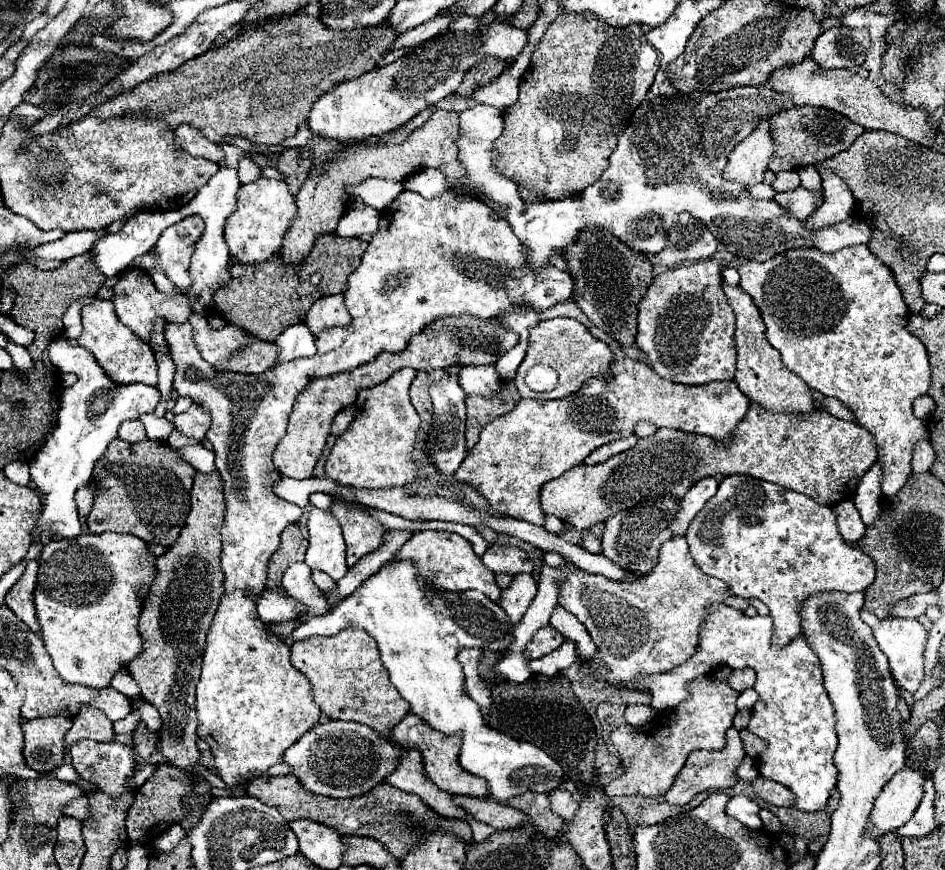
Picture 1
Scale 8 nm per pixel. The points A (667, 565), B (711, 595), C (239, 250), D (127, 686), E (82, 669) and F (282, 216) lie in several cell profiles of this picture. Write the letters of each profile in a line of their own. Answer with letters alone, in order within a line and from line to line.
A B
C F
D
E

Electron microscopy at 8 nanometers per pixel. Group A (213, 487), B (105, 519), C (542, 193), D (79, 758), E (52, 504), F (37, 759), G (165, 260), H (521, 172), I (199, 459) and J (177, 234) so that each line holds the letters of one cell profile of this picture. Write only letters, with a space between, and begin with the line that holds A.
A
B
C H
D
E
F
G J
I

